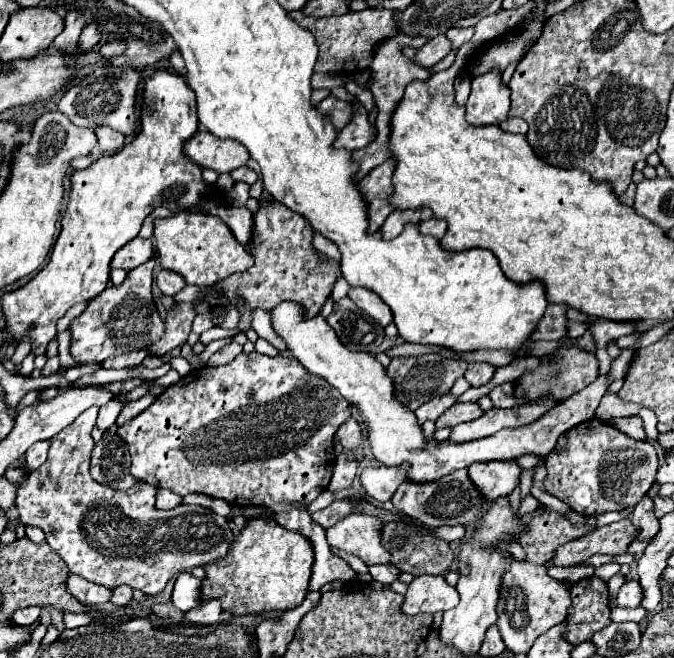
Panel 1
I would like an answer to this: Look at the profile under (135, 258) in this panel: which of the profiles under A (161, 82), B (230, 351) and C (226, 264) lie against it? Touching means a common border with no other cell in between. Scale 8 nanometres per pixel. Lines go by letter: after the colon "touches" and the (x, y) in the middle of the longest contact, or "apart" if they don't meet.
A: touches (119, 249)
B: apart
C: touches (154, 245)

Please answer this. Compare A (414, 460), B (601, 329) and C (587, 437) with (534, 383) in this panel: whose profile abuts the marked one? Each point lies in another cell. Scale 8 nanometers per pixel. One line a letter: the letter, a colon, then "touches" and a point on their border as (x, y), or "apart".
A: touches (580, 390)
B: touches (598, 363)
C: apart

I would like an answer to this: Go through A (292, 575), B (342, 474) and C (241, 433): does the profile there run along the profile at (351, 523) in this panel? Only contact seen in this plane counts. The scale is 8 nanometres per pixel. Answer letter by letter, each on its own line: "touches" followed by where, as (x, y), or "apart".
A: apart
B: apart
C: touches (326, 539)

